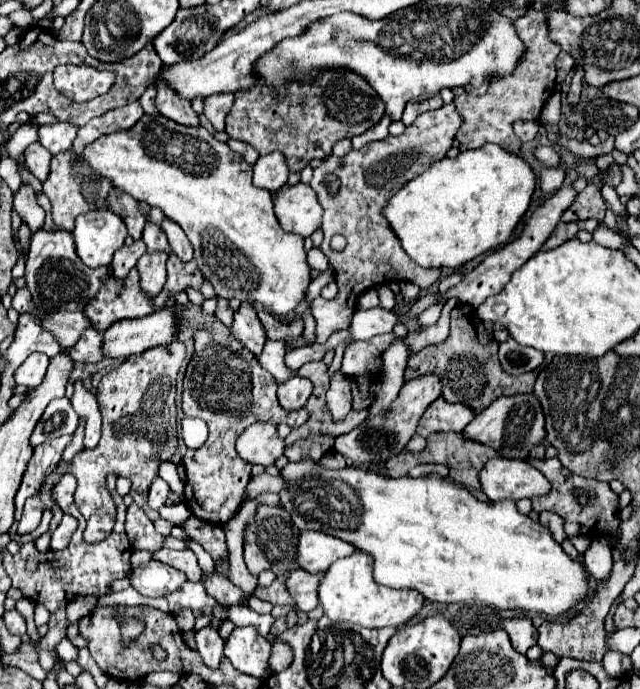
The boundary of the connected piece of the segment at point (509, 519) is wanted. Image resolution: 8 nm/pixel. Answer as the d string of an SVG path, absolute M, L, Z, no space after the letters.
M309 457L287 463L281 469L281 477L285 479L285 489L281 489L279 499L291 513L293 525L299 531L323 531L347 541L357 551L369 553L373 557L373 579L379 585L415 589L425 601L433 603L477 601L483 606L523 609L549 617L559 617L587 595L587 573L583 565L569 559L561 545L553 541L549 529L521 515L511 499L491 501L485 493L467 489L435 473L419 479L407 475L393 479L359 467L331 471Z

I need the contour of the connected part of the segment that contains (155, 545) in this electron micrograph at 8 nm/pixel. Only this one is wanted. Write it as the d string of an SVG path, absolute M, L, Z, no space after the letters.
M135 503L127 509L127 537L133 545L133 549L139 551L157 551L163 547L163 535L159 535L151 523L151 519L143 513L141 507L137 507Z

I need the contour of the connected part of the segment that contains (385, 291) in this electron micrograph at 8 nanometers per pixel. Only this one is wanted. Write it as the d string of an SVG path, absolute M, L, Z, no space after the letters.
M381 285L381 287L377 287L377 291L379 291L379 299L381 299L381 307L385 307L385 309L393 309L395 307L395 293L387 287L387 285Z

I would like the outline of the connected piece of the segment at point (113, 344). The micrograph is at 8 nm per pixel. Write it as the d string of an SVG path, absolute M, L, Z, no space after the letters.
M159 309L143 319L117 321L103 333L105 357L125 359L135 353L143 353L151 347L175 341L177 319L173 309Z

